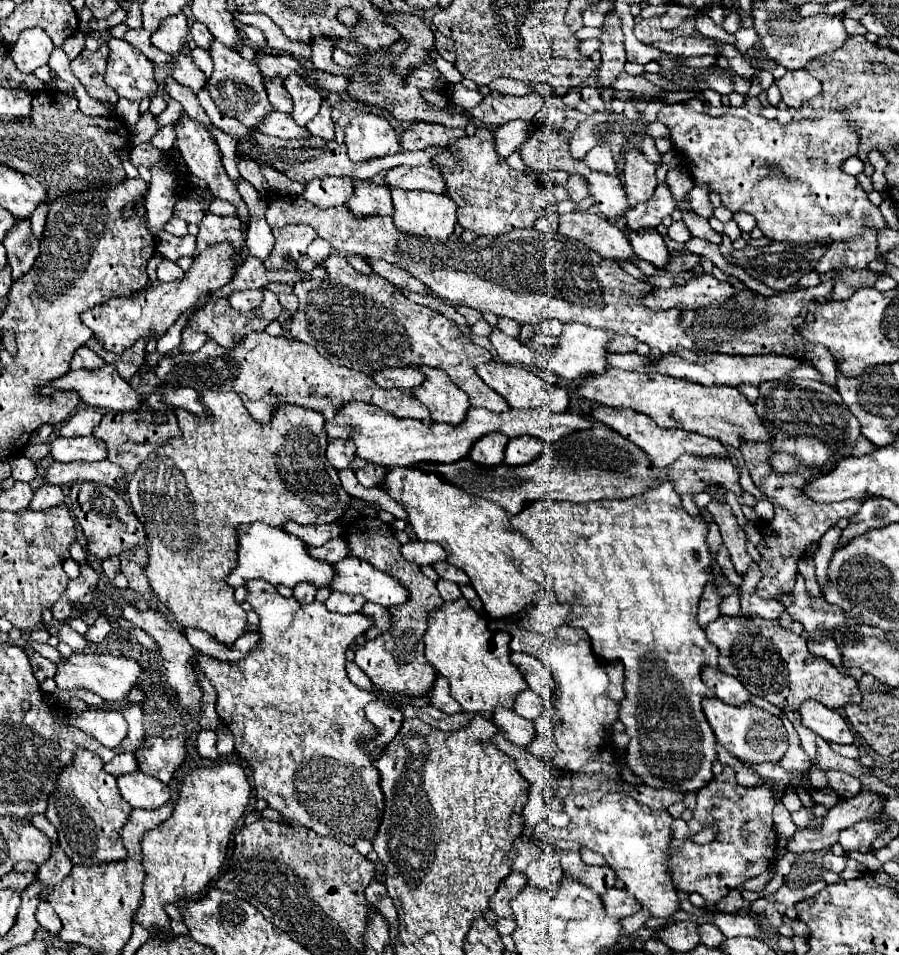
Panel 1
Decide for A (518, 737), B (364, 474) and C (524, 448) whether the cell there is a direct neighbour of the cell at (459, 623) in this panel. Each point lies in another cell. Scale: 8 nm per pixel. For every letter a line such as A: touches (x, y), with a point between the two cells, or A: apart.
A: touches (500, 705)
B: apart
C: apart

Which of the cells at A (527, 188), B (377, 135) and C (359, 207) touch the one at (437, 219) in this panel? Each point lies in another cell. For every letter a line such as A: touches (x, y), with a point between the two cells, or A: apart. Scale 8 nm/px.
A: touches (456, 205)
B: apart
C: touches (391, 201)

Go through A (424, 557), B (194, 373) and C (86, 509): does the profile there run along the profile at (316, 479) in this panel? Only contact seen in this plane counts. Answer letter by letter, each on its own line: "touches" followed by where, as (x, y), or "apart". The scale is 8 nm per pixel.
A: apart
B: touches (307, 408)
C: touches (138, 519)

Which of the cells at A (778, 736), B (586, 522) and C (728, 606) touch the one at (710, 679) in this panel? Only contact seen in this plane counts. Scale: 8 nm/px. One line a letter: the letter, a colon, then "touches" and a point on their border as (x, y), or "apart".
A: touches (728, 702)
B: touches (702, 678)
C: apart

